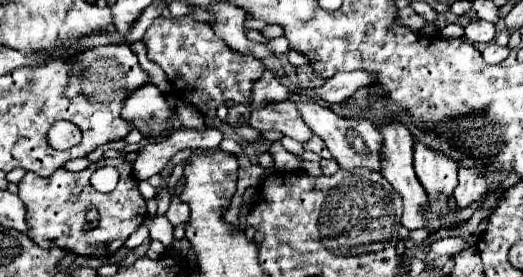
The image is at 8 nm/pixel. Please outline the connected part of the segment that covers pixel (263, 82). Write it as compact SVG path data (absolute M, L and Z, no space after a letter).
M266 70L262 74L262 78L254 84L254 96L252 96L252 104L254 106L262 106L266 102L280 102L280 100L286 100L290 96L290 90L282 84L282 80Z

